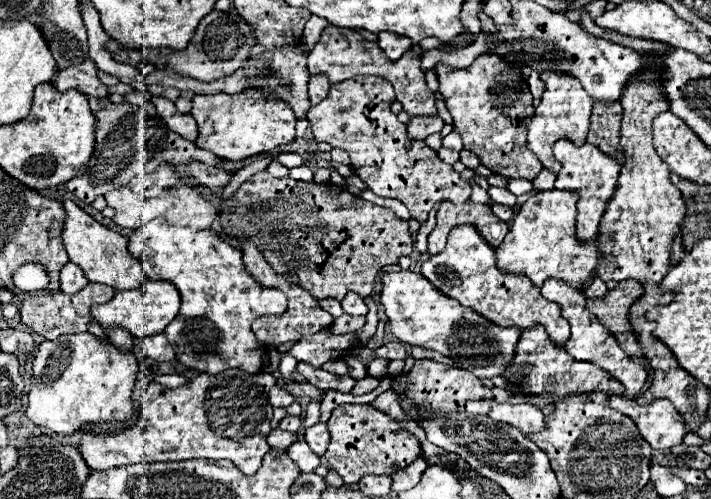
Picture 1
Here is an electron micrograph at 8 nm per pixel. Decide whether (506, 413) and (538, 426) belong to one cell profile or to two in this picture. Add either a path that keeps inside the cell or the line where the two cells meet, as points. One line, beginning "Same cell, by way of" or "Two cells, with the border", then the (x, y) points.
Same cell, by way of (536, 423)

